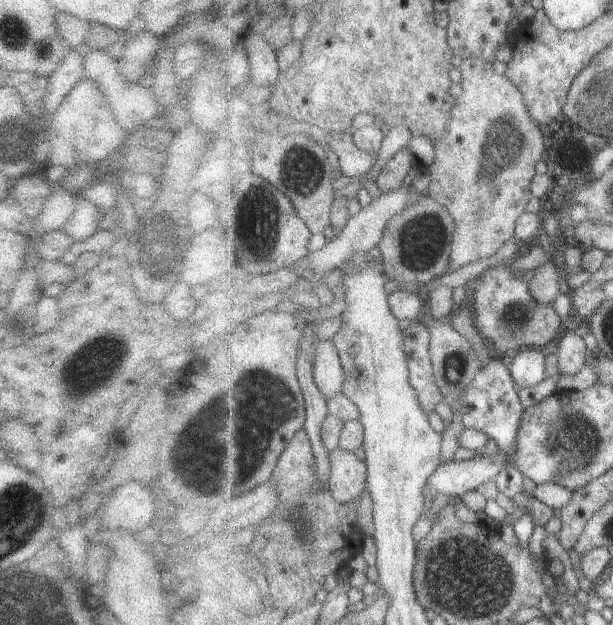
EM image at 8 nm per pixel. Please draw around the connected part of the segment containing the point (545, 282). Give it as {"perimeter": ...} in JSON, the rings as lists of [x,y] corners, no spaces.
{"perimeter":[[[552,262],[536,270],[534,279],[530,282],[531,291],[539,304],[554,305],[555,300],[566,291],[565,274]]]}

